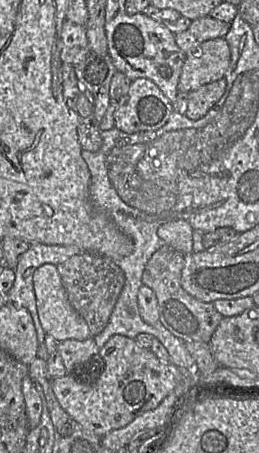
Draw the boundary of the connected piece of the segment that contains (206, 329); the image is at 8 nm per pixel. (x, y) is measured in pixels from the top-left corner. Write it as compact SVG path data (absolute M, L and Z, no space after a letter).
M164 245L147 262L142 274L142 284L154 291L158 301L159 322L166 330L183 341L208 343L224 317L213 303L198 300L182 288L181 274L184 264L185 254Z

